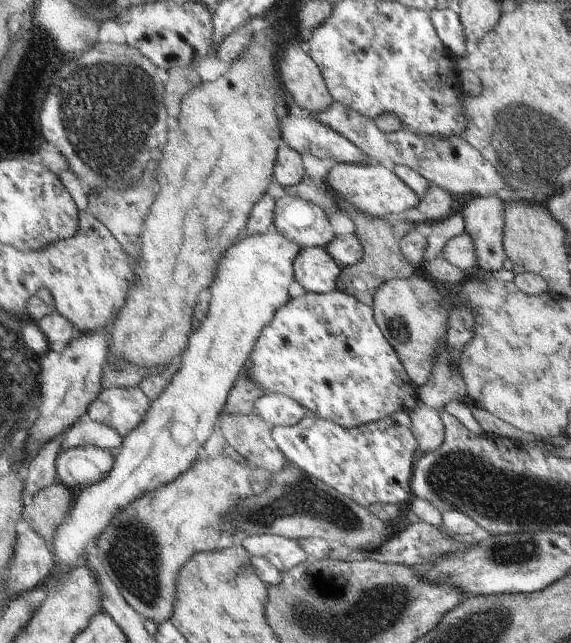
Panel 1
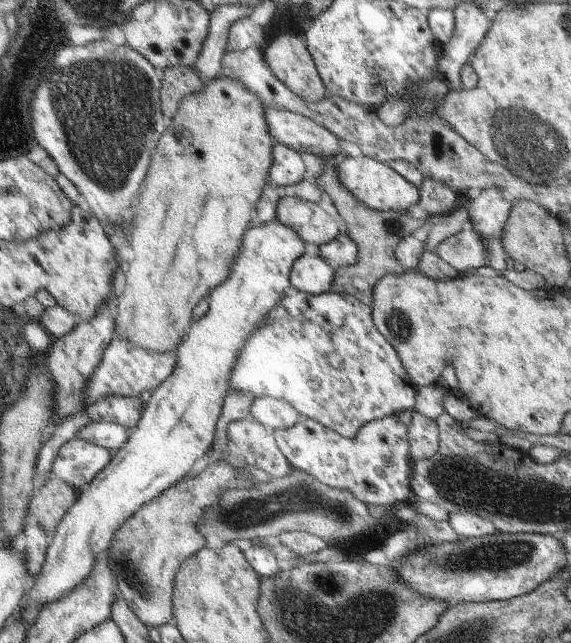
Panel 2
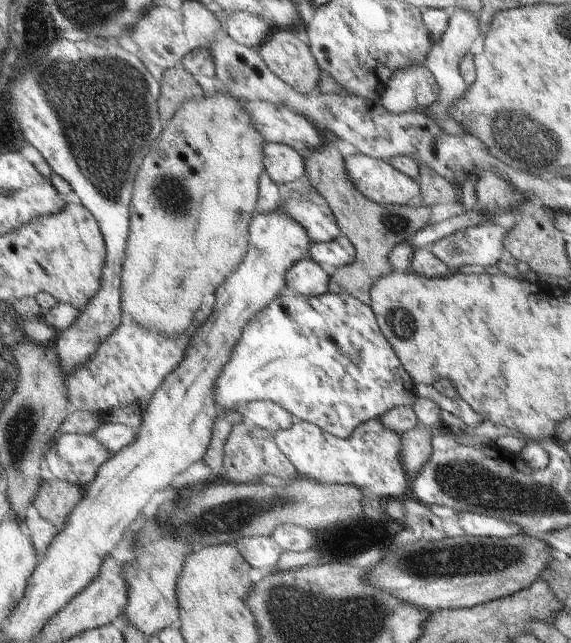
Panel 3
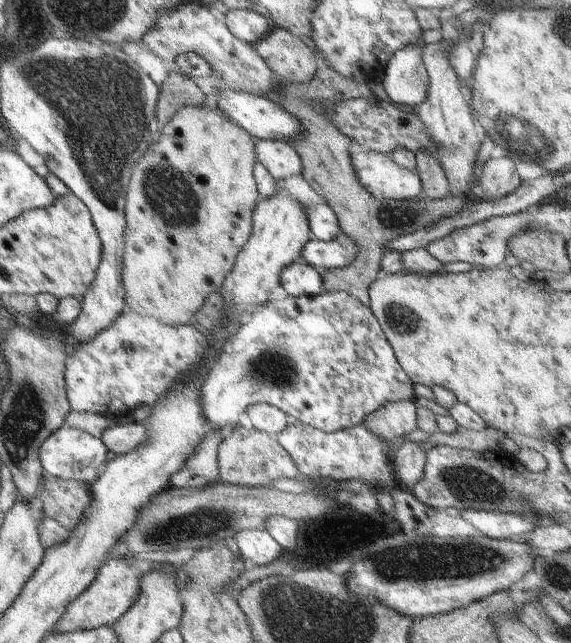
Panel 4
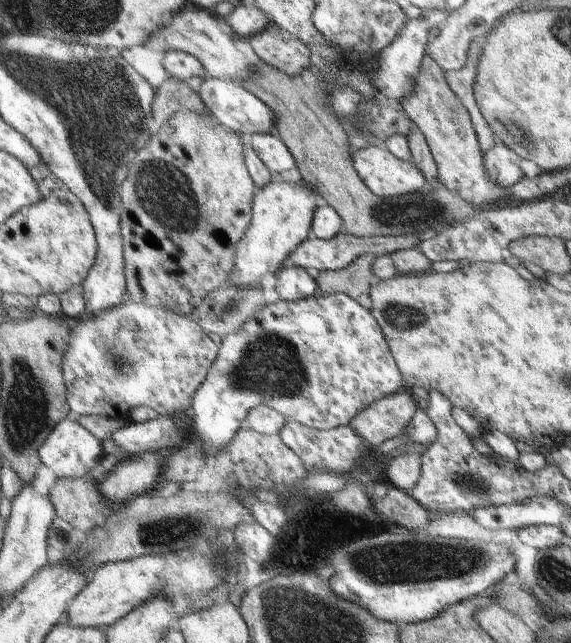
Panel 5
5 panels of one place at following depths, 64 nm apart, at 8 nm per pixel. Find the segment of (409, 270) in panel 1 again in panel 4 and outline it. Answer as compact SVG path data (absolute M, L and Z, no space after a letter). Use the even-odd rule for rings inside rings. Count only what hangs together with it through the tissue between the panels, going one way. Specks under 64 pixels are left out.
M317 62L317 70L313 80L307 84L289 84L282 81L277 86L277 100L285 112L289 112L305 130L291 140L290 146L301 160L301 176L333 210L341 233L355 242L357 252L353 262L347 266L331 269L321 274L322 288L327 292L343 291L356 297L357 300L369 307L367 290L375 279L381 275L381 259L387 244L399 238L439 222L441 218L459 213L468 203L457 196L447 196L441 200L375 200L357 180L351 155L347 153L350 140L343 136L327 118L325 118L325 104L339 102L351 98L369 97L377 93L375 87L363 84L353 78L343 78L323 62Z

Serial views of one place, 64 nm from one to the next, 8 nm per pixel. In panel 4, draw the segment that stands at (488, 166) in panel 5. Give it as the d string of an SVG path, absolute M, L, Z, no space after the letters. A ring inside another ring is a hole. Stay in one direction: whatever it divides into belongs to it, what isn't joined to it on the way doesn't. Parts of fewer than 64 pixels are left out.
M497 150L481 166L481 174L477 186L482 191L482 200L499 200L509 196L517 186L520 179L514 168L516 159L509 155L509 151Z

